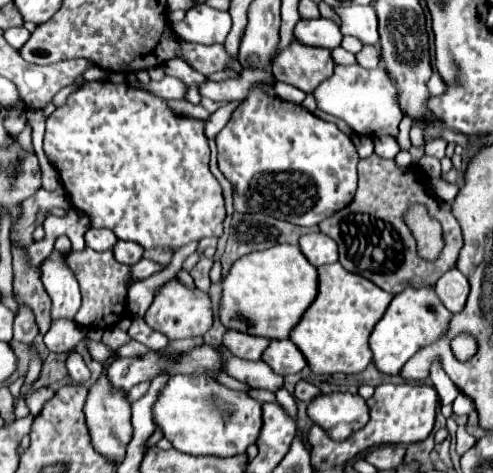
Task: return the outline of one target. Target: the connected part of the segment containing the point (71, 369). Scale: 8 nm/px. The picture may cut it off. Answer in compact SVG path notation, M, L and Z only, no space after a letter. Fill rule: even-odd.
M72 352L70 358L68 358L68 362L66 362L66 366L68 366L68 374L70 374L70 378L72 378L76 384L84 384L84 382L90 378L90 370L88 370L86 364L82 362L80 354Z

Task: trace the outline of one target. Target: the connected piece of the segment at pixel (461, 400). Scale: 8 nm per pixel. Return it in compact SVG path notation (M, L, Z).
M458 394L458 398L454 400L454 404L452 404L452 408L454 408L454 414L468 414L470 410L474 410L474 404L472 404L472 400L468 398L468 396L464 396L464 394Z

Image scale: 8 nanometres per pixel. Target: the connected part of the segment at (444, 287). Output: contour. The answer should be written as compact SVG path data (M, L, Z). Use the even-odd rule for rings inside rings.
M452 268L448 270L434 286L438 298L442 300L442 304L450 310L450 312L460 312L466 304L466 298L468 298L468 292L470 292L470 286L468 286L468 280L466 276L458 270L458 268Z

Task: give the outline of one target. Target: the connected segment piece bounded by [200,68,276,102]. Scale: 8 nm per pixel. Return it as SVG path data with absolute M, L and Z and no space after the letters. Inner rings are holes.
M246 68L240 72L240 78L224 80L224 82L206 82L200 86L200 94L214 102L242 102L248 96L248 88L252 82L276 82L270 69Z

